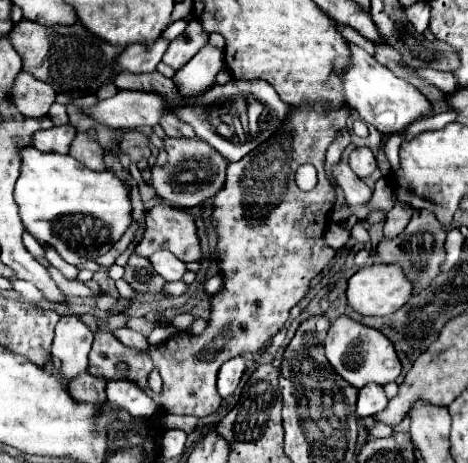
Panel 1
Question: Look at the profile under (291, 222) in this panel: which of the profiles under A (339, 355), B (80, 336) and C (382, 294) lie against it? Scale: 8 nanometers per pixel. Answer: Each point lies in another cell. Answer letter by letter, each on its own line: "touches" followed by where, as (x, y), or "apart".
A: apart
B: touches (89, 350)
C: apart

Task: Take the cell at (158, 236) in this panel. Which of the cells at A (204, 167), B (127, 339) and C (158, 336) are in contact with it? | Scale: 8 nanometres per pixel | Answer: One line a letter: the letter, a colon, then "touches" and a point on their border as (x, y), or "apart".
A: touches (175, 207)
B: apart
C: apart

